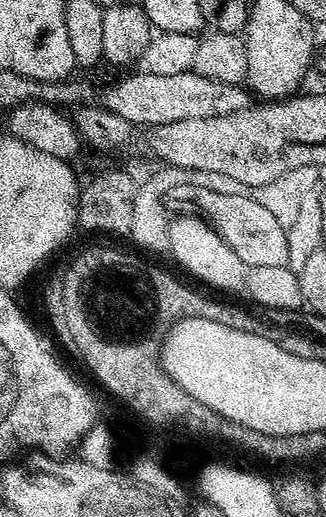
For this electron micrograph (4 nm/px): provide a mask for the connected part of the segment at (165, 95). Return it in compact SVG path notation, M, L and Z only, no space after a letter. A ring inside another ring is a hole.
M188 70L169 76L133 73L128 79L105 88L101 103L117 117L129 121L136 128L143 129L177 121L225 117L229 113L237 113L241 109L252 106L253 99L246 86L213 81L201 77L193 70Z

